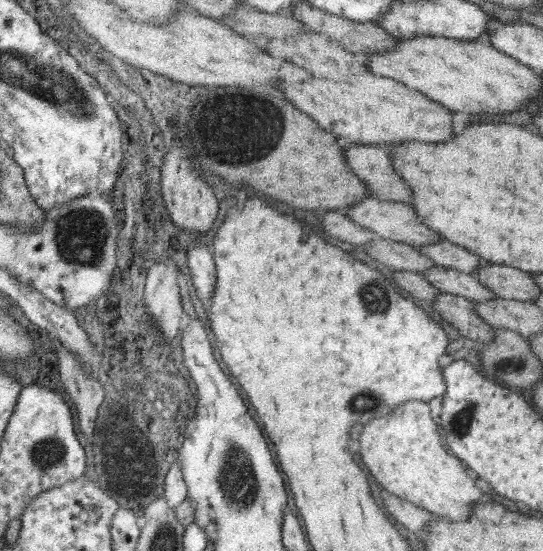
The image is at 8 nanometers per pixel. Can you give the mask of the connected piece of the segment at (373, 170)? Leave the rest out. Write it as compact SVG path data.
M351 147L348 164L367 185L372 195L382 200L410 203L412 187L391 165L391 153L385 147Z

